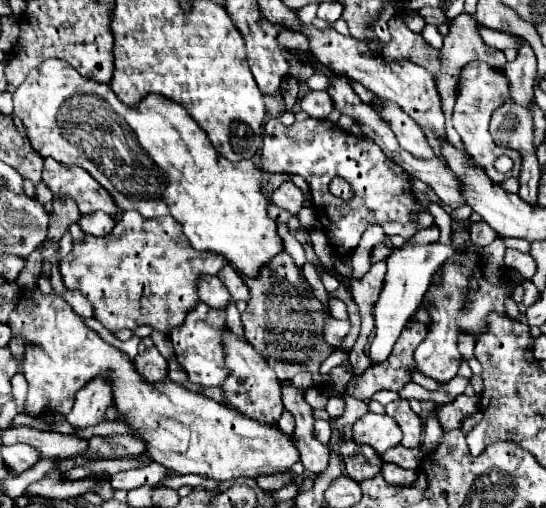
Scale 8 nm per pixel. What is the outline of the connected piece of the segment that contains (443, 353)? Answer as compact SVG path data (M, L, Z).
M457 251L447 263L441 267L441 285L431 285L425 303L429 305L429 315L431 315L431 325L425 341L415 349L415 367L423 375L435 379L437 383L447 383L457 375L459 363L461 363L461 353L457 349L457 337L461 333L471 333L479 337L485 329L485 315L495 311L505 315L505 297L513 293L515 283L503 275L499 285L493 287L481 271L479 255L469 253L469 251Z

